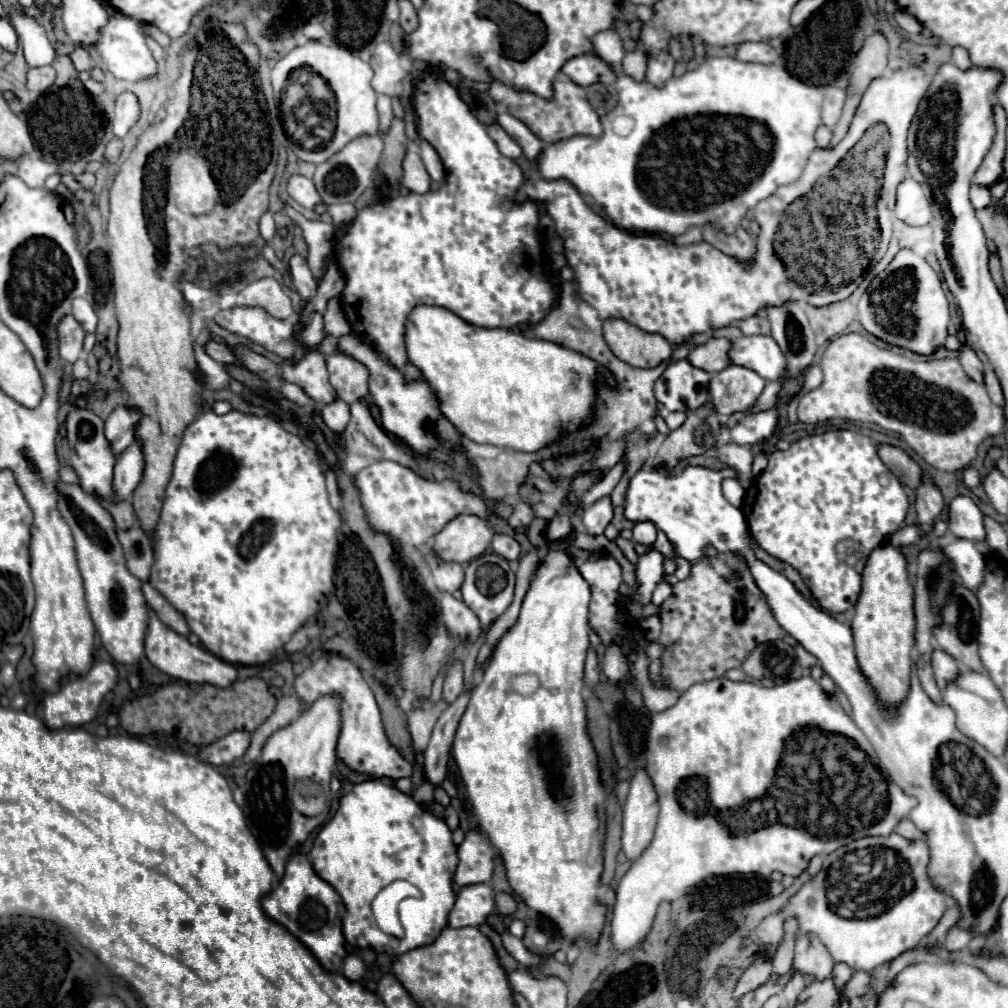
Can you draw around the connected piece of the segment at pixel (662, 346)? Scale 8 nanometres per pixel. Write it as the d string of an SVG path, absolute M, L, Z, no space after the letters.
M605 320L603 334L611 352L635 368L655 368L671 358L671 344L663 336L643 332L627 320Z

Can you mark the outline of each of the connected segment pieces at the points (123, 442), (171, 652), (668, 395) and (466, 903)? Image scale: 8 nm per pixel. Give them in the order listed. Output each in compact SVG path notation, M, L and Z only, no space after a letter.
M119 406L105 420L105 436L111 444L111 450L119 456L127 446L135 442L135 426L139 422L139 412Z
M149 608L149 624L147 624L147 634L145 634L145 654L147 660L159 668L161 672L183 680L187 684L213 684L219 688L229 686L235 678L237 678L237 668L229 662L219 660L217 656L211 656L211 652L207 652L201 646L193 646L185 636L179 636L177 632L169 630L159 618L157 614Z
M677 360L655 382L655 398L671 412L695 410L709 400L709 380L705 370L695 368L689 360Z
M471 884L461 888L449 914L451 928L481 926L495 910L495 890L489 884Z

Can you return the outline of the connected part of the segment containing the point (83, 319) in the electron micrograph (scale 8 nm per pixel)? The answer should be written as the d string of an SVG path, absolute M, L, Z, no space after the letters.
M85 298L73 300L73 316L83 326L85 332L95 334L95 330L97 330L97 314L95 314L93 306Z

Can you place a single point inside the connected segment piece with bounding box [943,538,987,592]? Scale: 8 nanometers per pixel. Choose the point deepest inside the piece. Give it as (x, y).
(969, 561)

